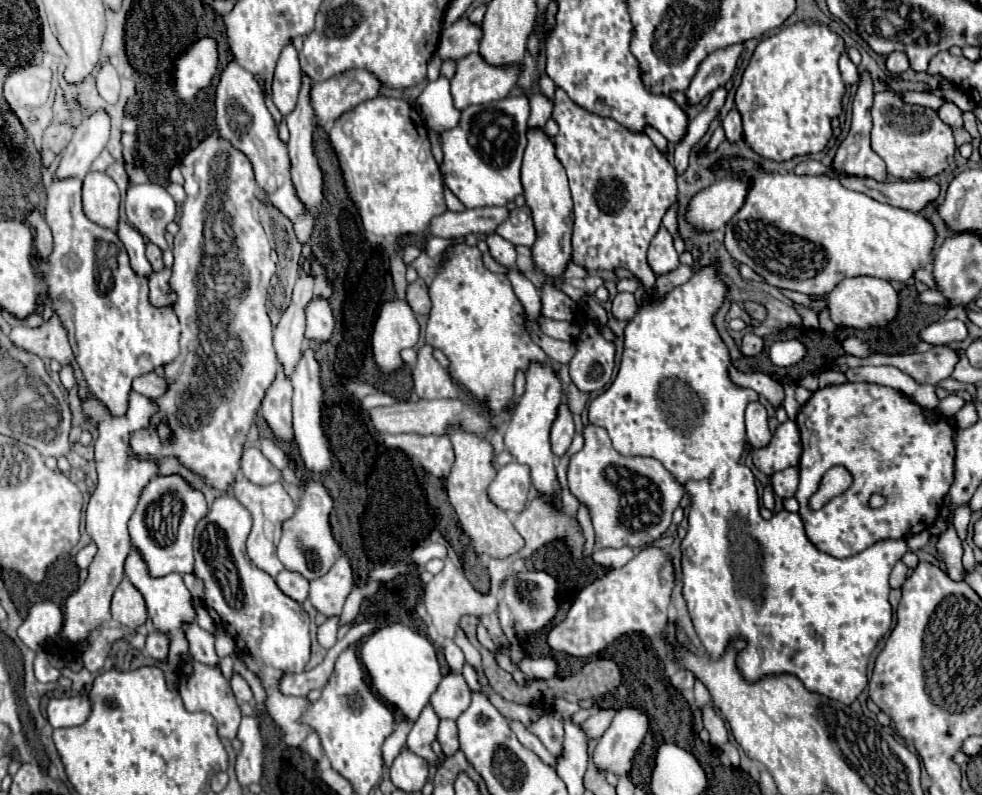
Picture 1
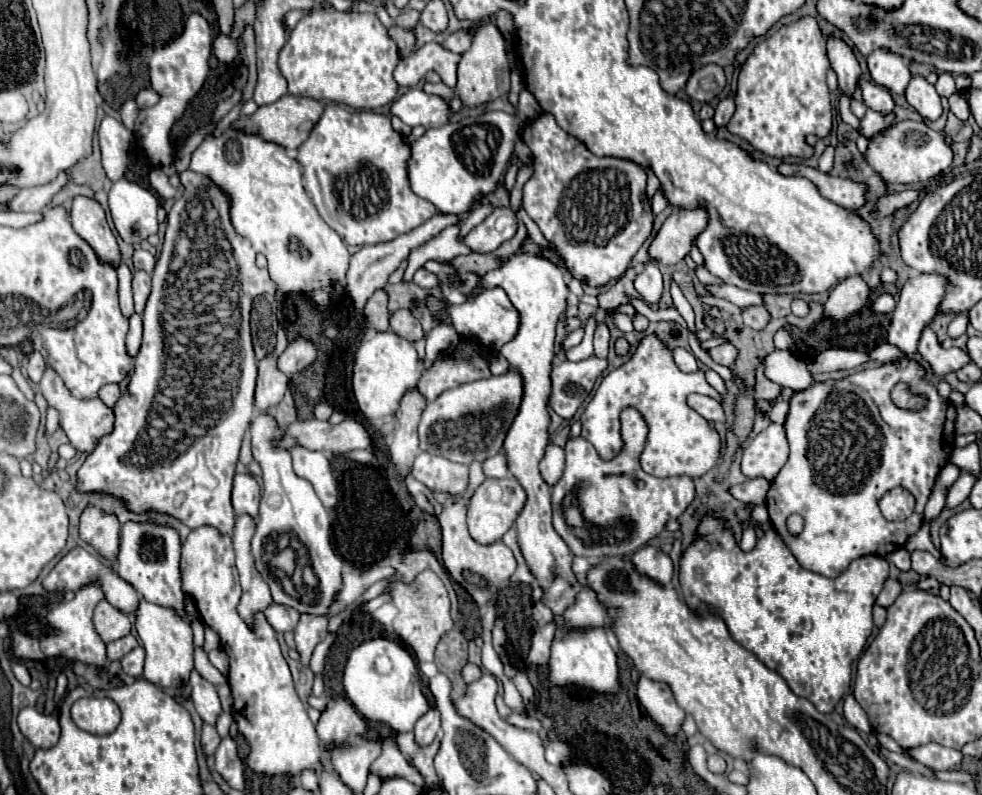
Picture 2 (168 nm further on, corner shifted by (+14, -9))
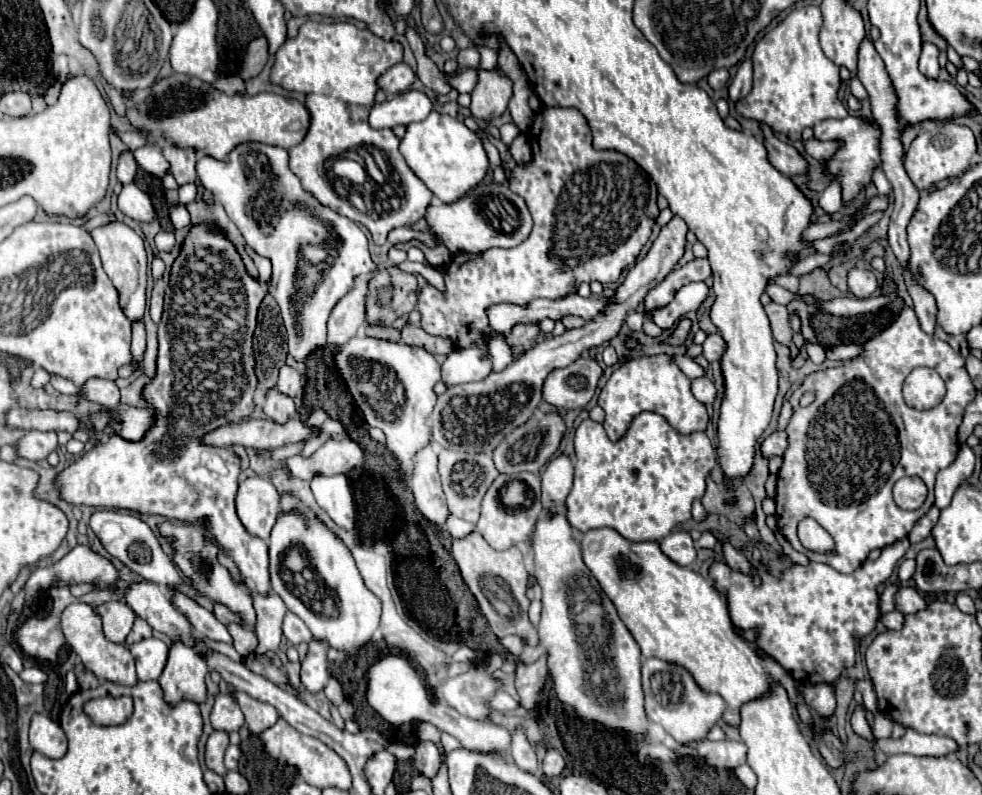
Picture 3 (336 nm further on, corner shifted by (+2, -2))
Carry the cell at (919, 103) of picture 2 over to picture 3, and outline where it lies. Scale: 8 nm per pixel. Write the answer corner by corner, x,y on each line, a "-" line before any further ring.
922,43
922,57
920,57
920,71
926,77
938,77
940,65
938,65
938,47
934,43

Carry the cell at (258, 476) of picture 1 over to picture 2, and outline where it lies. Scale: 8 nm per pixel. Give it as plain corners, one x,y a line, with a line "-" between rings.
236,474
232,488
232,506
236,514
258,514
260,486
252,474

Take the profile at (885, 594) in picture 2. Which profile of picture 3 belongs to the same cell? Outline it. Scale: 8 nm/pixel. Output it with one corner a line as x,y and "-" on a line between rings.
900,587
898,595
896,595
896,609
902,611
904,615
910,613
918,613
922,609
926,609
926,601
922,595
918,595
918,591
914,587

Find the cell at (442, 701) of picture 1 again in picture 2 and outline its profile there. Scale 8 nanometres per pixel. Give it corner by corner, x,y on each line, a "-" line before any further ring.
430,708
418,722
416,722
416,728
414,728
414,734
416,734
416,742
426,746
430,744
436,734
440,730
440,712
438,708

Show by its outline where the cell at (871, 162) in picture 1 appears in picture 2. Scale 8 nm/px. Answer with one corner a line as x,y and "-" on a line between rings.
828,38
828,54
830,54
830,64
838,74
838,86
840,90
852,98
856,88
858,88
858,76
860,76
860,66
854,58
854,52
836,38

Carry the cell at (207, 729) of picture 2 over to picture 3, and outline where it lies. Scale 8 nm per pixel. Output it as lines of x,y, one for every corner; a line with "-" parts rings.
214,731
208,741
206,741
206,751
204,751
204,763
208,769
218,773
220,777
226,775
224,767
224,751
228,747
228,735
224,731

